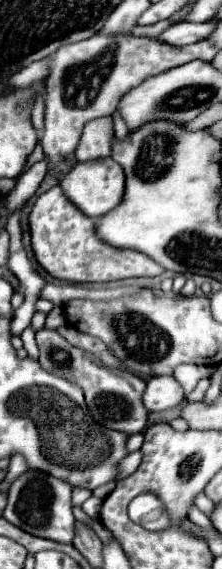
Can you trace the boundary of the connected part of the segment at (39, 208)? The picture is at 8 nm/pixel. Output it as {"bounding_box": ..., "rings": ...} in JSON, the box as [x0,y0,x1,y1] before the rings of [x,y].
{"bounding_box":[29,185,163,283],"rings":[[[57,185],[35,199],[29,211],[29,229],[35,259],[51,277],[61,281],[107,283],[127,277],[153,277],[163,273],[163,267],[139,251],[113,249],[111,245],[101,243],[95,235],[93,219],[77,211],[77,207],[67,201],[65,195],[61,195]]]}

